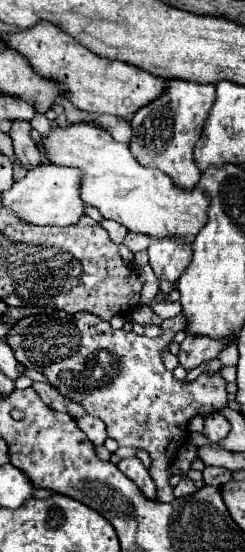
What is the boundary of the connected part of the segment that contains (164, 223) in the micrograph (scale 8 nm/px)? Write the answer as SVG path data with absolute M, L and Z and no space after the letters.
M53 125L49 137L43 141L43 147L49 153L51 163L81 167L85 171L85 183L81 183L81 199L85 199L87 205L97 207L105 219L119 221L129 231L139 231L153 237L189 235L189 241L193 241L193 235L197 235L197 231L201 229L201 223L205 223L205 195L201 195L201 191L183 189L175 185L167 173L141 165L133 157L129 145L117 143L105 129L99 129L93 125L71 125L67 129L61 129Z

